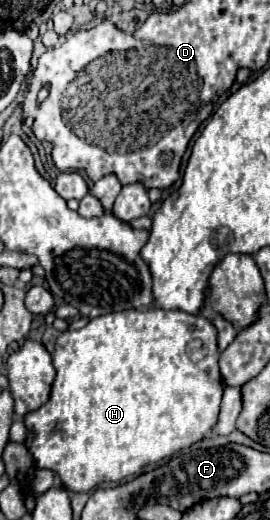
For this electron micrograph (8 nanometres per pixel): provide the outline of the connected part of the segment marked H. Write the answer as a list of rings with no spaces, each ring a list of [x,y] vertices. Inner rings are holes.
[[[150,307],[146,311],[120,311],[120,313],[108,313],[96,319],[90,319],[86,327],[78,331],[64,331],[56,341],[56,351],[52,359],[56,361],[56,379],[52,383],[52,391],[48,401],[36,409],[24,415],[24,425],[28,429],[26,447],[32,453],[38,469],[52,469],[58,481],[66,491],[92,491],[96,485],[106,481],[120,481],[128,475],[136,475],[142,467],[150,463],[158,463],[166,457],[172,457],[176,451],[186,449],[194,443],[198,443],[214,425],[218,419],[218,407],[224,393],[224,387],[220,383],[220,371],[218,371],[218,347],[216,347],[216,329],[212,323],[202,315],[188,315],[186,311],[164,311]]]

